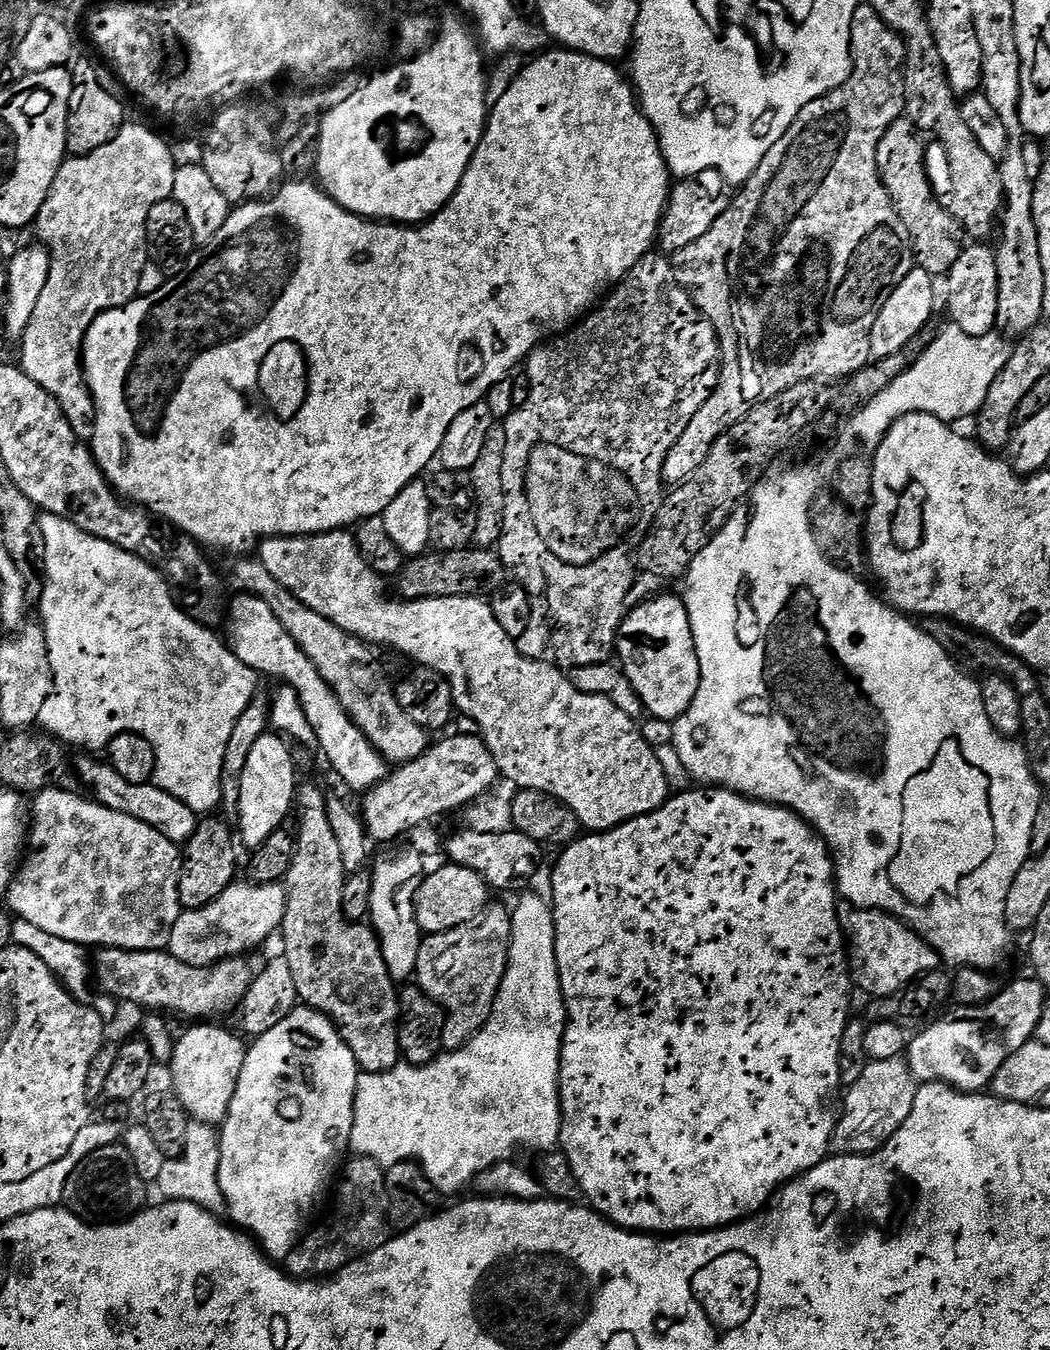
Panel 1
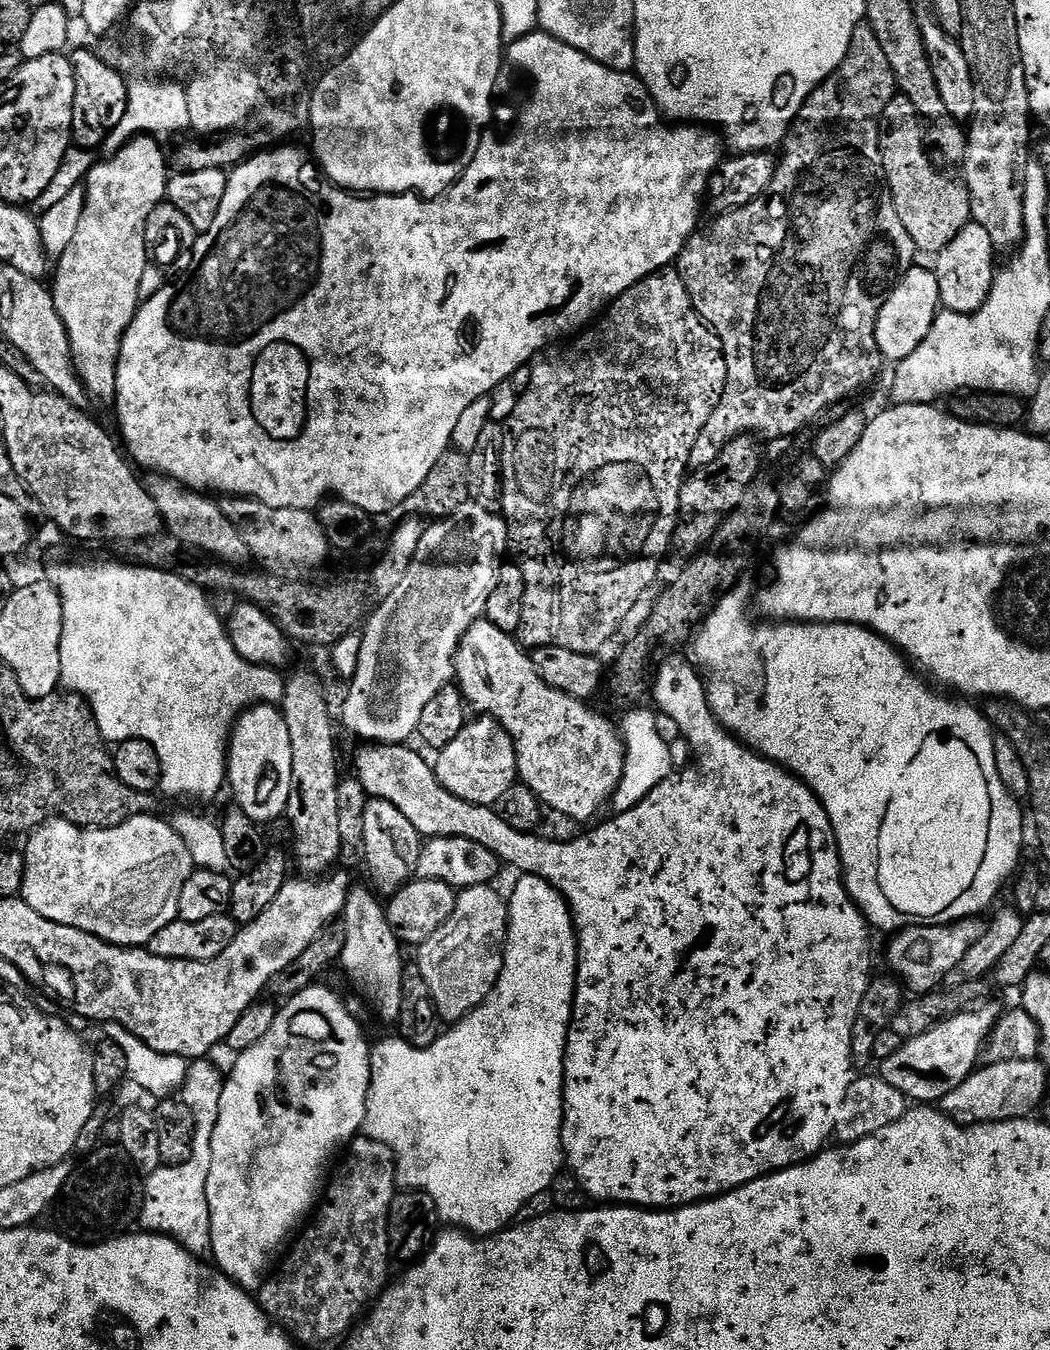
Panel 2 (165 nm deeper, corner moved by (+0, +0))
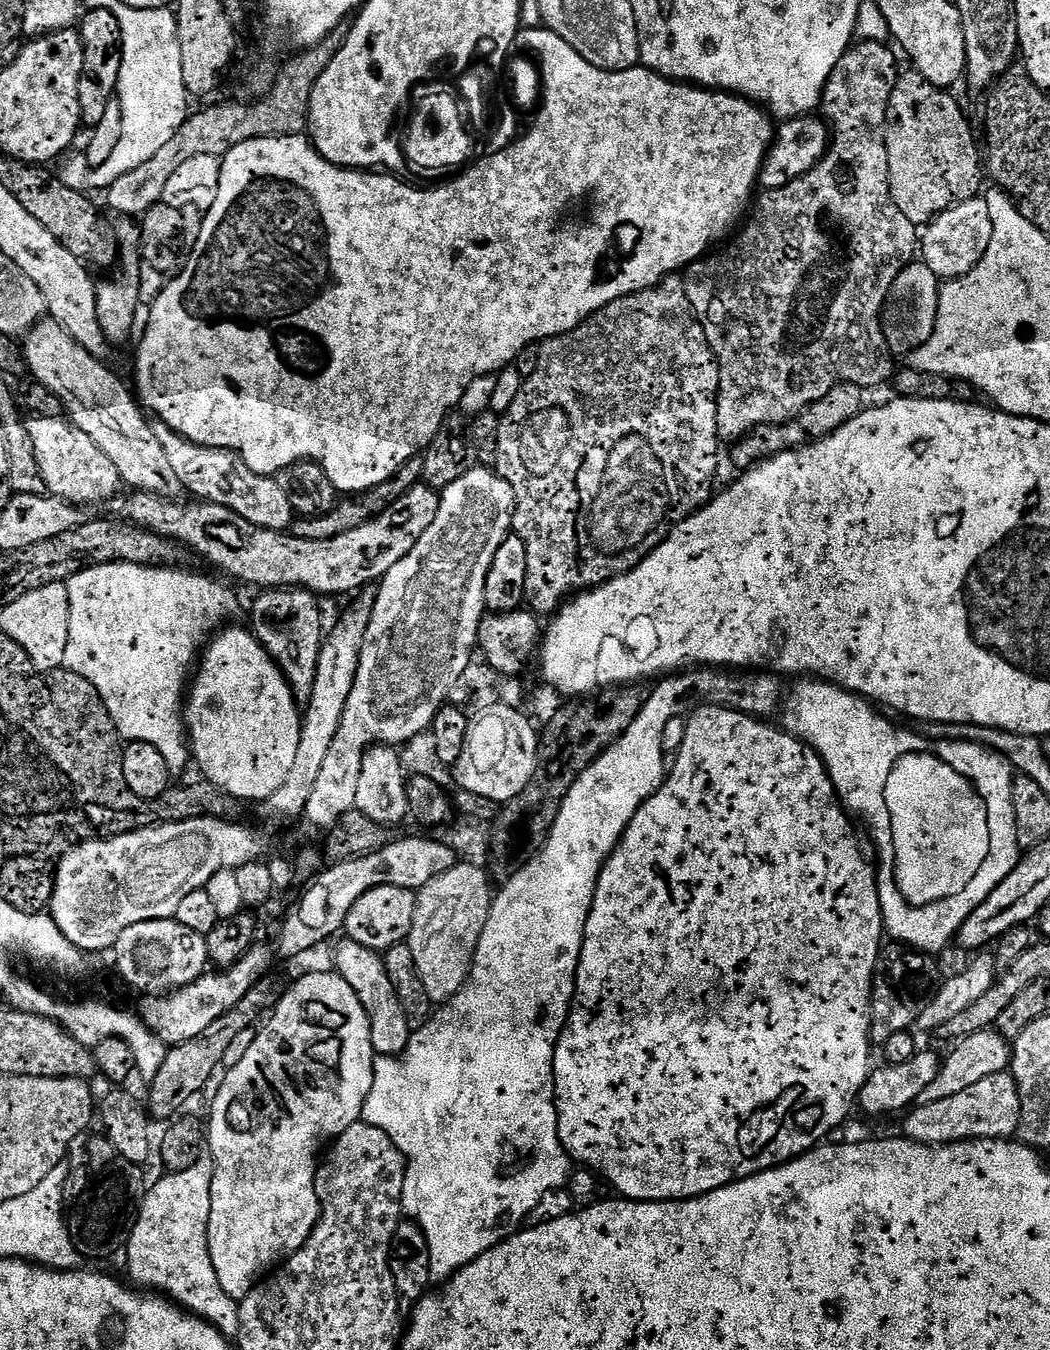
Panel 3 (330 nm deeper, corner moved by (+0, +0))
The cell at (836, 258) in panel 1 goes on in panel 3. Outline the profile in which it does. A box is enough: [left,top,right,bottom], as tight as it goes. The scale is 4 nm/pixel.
[682,40,918,441]

